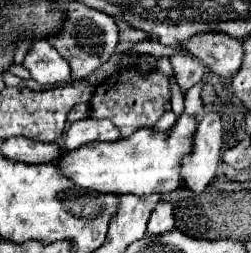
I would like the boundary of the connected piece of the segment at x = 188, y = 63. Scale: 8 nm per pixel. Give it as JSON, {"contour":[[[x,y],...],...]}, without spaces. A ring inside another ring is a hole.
{"contour":[[[183,53],[173,55],[171,65],[173,65],[175,79],[177,79],[177,83],[179,83],[183,93],[187,93],[195,83],[201,81],[203,65],[193,55],[183,55]]]}

